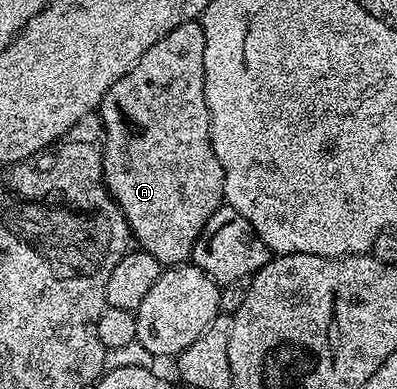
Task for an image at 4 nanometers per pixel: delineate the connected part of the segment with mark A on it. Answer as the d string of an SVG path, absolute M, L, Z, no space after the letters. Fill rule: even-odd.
M199 20L182 23L174 31L170 31L162 39L158 39L158 43L154 43L154 47L150 47L150 51L146 51L146 55L142 55L142 59L138 59L138 63L134 63L134 67L130 67L130 71L126 71L126 75L122 75L122 79L118 79L118 83L114 83L114 87L110 87L110 91L106 91L98 110L100 122L104 125L102 167L104 168L104 185L108 189L108 196L124 212L124 217L128 221L129 234L134 238L135 244L150 255L154 255L154 259L158 259L161 266L164 267L183 265L191 258L192 248L202 231L202 227L206 227L210 215L214 215L214 211L218 211L221 205L225 204L224 172L222 171L222 163L218 163L218 155L214 155L210 115L206 107L206 91L204 90L205 51L206 35Z

